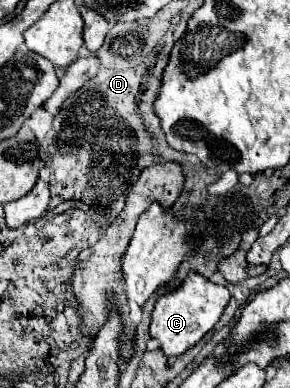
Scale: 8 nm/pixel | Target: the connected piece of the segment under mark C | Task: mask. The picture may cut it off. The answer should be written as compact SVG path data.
M191 273L187 281L181 283L181 289L161 295L155 303L155 309L151 313L151 325L149 335L159 341L165 355L175 357L193 347L207 331L213 329L213 325L219 321L223 309L227 307L231 295L227 287L213 285L199 273Z

